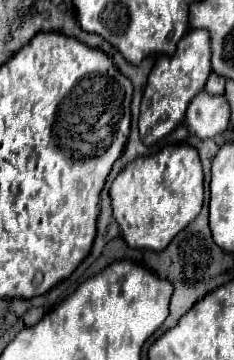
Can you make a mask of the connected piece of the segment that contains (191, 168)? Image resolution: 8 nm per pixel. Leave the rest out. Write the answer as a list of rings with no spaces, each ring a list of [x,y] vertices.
[[[178,144],[166,146],[156,156],[136,158],[110,184],[110,200],[112,216],[130,248],[164,250],[202,208],[204,172],[198,150],[188,144]]]

